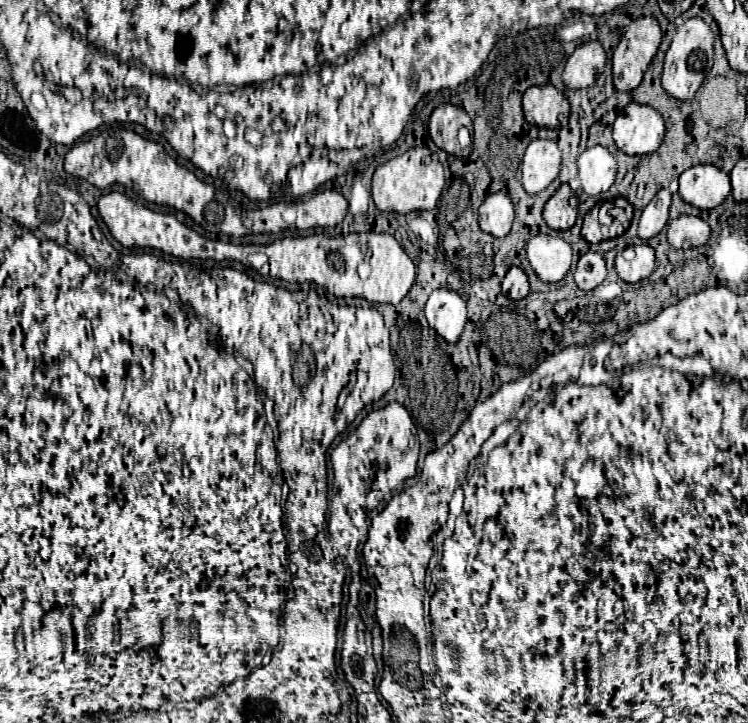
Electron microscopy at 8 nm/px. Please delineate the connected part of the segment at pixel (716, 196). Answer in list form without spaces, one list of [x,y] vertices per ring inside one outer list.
[[[695,165],[679,175],[679,195],[697,209],[719,207],[731,191],[729,175],[715,165]]]

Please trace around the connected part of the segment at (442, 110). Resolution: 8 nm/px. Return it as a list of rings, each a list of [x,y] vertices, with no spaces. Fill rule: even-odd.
[[[451,103],[437,107],[431,113],[431,119],[429,119],[429,133],[431,133],[433,143],[439,149],[447,151],[449,155],[467,157],[471,153],[471,149],[461,149],[461,145],[457,141],[457,129],[461,125],[465,125],[469,129],[473,125],[463,107],[457,107],[457,105],[451,105]]]

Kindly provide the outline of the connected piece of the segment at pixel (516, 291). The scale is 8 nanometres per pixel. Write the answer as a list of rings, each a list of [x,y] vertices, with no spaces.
[[[511,267],[501,283],[503,287],[503,295],[511,297],[511,299],[523,299],[529,295],[529,281],[527,275],[519,269],[519,267]]]

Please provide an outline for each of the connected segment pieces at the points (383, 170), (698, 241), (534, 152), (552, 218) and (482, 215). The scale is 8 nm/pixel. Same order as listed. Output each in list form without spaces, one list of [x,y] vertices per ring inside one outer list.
[[[427,147],[409,149],[403,155],[397,155],[383,165],[379,165],[373,173],[371,183],[371,195],[381,211],[395,211],[395,213],[411,213],[421,209],[433,209],[441,197],[441,191],[445,187],[445,175],[443,165],[433,159],[431,151]]]
[[[681,215],[679,219],[673,219],[667,229],[667,239],[675,249],[701,247],[707,243],[709,235],[711,227],[701,217],[693,215]]]
[[[533,139],[525,149],[521,161],[521,183],[529,195],[543,191],[557,175],[561,165],[561,151],[551,139]]]
[[[565,183],[561,185],[551,199],[545,203],[543,209],[543,219],[545,223],[555,229],[555,231],[563,231],[563,229],[571,229],[575,225],[577,219],[577,209],[571,209],[567,199],[571,197],[571,187]]]
[[[491,193],[479,207],[479,227],[493,237],[505,237],[513,223],[513,203],[505,193]]]

